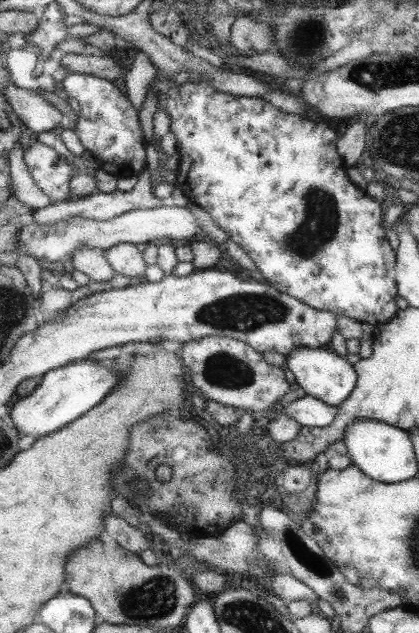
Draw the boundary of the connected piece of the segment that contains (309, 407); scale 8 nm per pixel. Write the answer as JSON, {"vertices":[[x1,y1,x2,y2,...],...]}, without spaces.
{"vertices":[[307,395,289,402,282,409,285,415,305,427,327,427,337,416,338,406,327,405,315,396]]}

